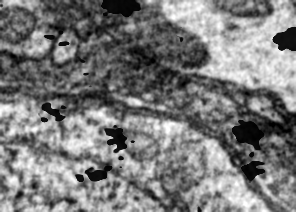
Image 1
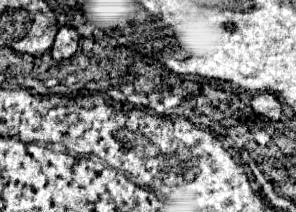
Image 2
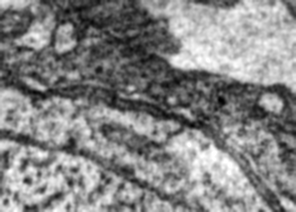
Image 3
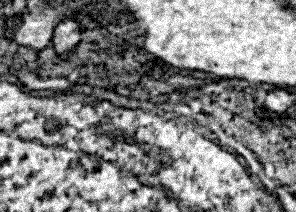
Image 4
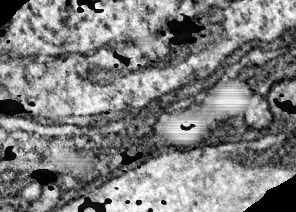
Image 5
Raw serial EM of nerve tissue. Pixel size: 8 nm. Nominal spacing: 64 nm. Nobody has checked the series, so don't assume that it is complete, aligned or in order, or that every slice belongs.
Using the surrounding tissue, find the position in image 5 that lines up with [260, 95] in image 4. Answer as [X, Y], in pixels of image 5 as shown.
[67, 184]

